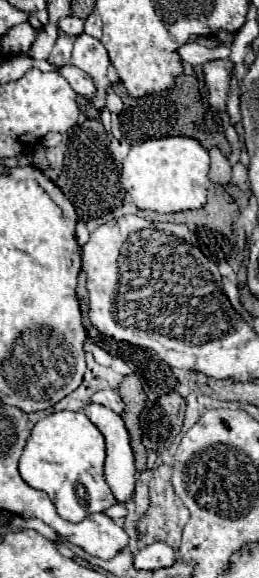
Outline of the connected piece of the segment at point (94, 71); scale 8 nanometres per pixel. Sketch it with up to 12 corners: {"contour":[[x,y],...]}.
{"contour":[[93,36],[75,38],[69,66],[97,84],[97,108],[105,106],[109,56]]}

